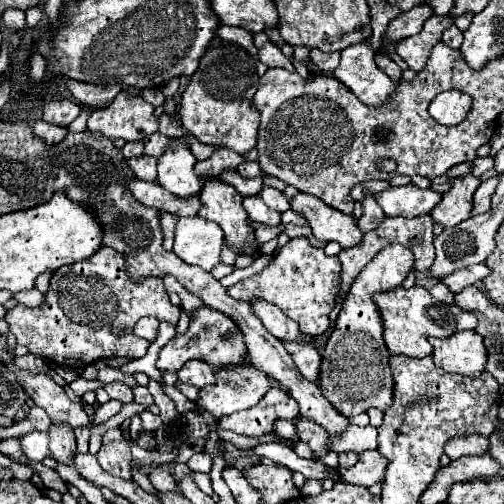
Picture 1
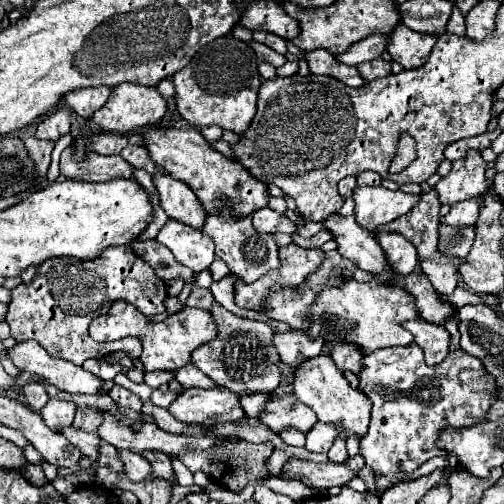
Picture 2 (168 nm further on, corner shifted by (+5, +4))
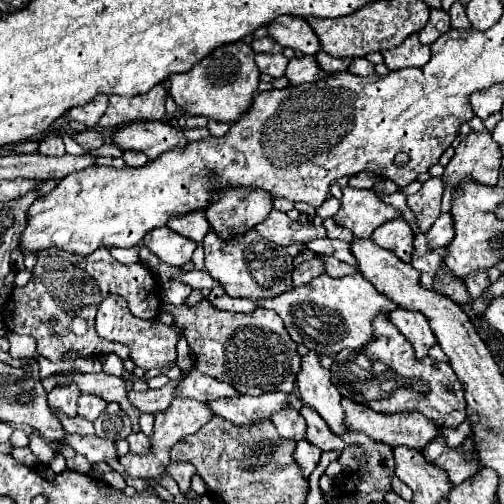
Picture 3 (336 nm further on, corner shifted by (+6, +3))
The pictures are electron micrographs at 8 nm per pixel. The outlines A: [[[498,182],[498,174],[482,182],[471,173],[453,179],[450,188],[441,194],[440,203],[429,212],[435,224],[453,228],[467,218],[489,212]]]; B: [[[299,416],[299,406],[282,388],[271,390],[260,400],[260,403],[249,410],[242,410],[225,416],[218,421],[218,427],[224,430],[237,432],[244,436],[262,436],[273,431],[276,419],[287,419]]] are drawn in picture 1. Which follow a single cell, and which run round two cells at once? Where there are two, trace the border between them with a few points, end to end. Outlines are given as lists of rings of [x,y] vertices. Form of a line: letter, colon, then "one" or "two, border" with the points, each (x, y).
A: two, border (481, 182), (472, 194), (471, 216)
B: one

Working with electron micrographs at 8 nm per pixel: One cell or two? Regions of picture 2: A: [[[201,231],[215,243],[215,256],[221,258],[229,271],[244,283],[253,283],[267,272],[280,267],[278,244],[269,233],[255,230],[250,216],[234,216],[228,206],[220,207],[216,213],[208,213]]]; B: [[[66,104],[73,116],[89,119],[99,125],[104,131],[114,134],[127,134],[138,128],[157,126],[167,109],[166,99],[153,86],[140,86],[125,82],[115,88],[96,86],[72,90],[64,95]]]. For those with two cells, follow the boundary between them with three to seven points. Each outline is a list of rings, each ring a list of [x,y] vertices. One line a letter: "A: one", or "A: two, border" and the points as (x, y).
A: one
B: two, border (112, 89), (108, 98), (90, 119)

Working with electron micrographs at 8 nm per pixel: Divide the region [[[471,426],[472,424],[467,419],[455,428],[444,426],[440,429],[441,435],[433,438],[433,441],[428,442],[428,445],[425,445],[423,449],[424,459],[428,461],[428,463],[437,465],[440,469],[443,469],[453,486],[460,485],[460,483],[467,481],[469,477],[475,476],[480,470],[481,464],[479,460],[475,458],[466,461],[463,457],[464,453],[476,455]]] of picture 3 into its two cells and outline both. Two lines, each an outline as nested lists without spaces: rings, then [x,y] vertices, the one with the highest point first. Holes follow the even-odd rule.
[[[465,419],[458,427],[442,427],[440,434],[443,435],[446,443],[449,444],[452,449],[455,449],[457,446],[460,446],[468,436],[472,435],[471,426],[470,421]]]
[[[439,435],[433,438],[433,441],[428,442],[428,445],[425,445],[423,449],[424,459],[428,463],[443,469],[453,486],[460,485],[460,483],[467,481],[469,477],[479,473],[481,466],[479,460],[475,458],[466,461],[463,457],[464,453],[476,455],[475,442],[472,435],[468,436],[455,449],[452,449],[446,443],[443,435]]]

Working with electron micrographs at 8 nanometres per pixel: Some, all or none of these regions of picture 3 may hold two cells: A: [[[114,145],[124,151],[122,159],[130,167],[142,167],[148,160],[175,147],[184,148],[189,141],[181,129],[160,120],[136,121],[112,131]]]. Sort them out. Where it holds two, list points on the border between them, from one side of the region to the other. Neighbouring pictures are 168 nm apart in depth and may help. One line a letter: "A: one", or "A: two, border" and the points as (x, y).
A: two, border (124, 151), (141, 151), (148, 159)

